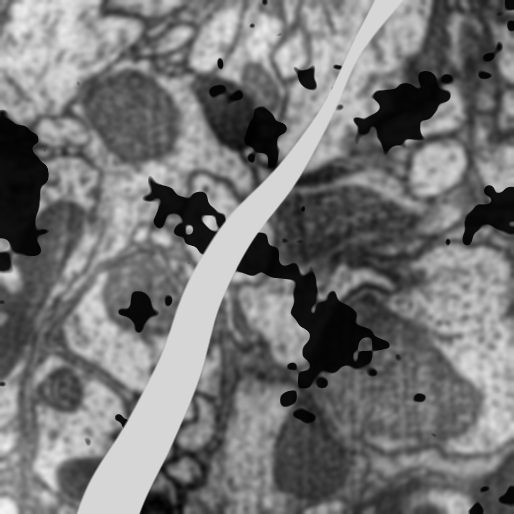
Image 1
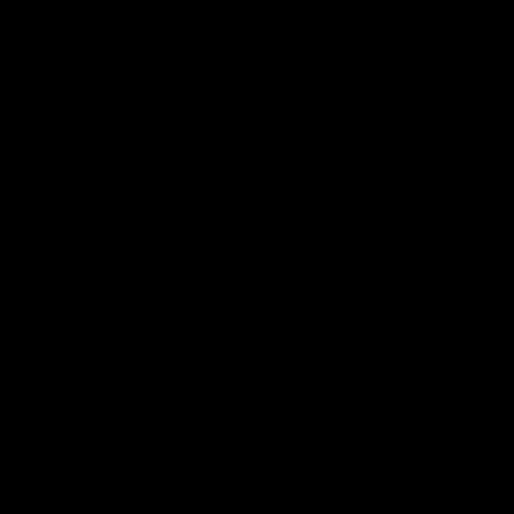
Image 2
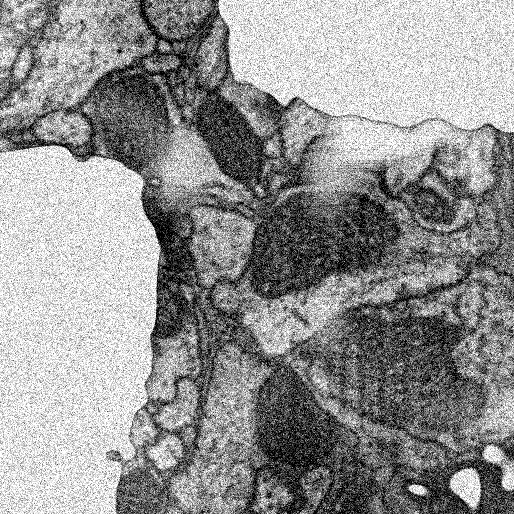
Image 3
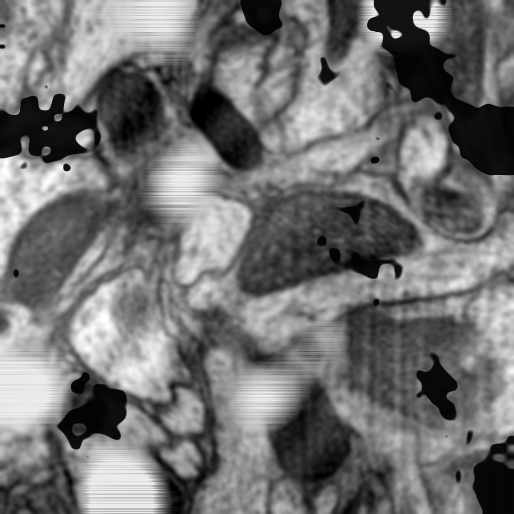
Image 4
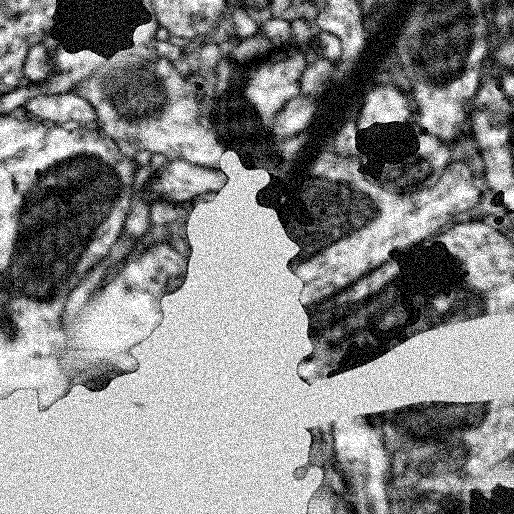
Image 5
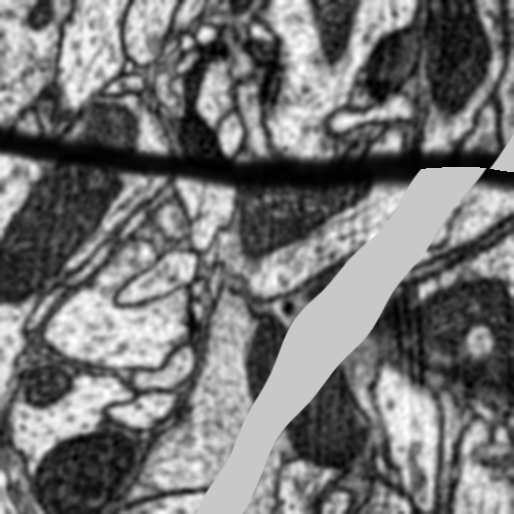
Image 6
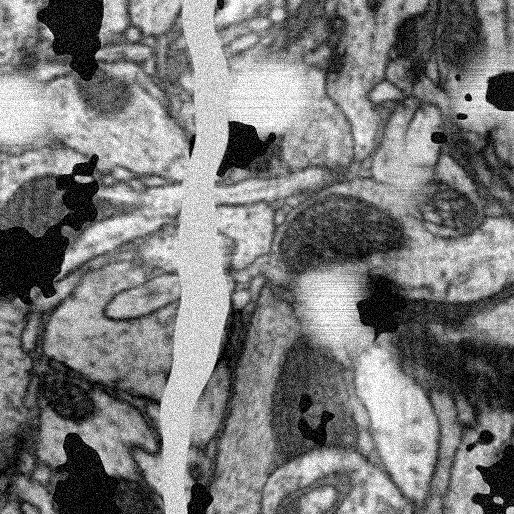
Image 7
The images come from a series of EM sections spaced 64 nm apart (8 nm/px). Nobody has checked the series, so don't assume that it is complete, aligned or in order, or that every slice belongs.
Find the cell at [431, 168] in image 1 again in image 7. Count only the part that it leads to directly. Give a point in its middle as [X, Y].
[426, 134]

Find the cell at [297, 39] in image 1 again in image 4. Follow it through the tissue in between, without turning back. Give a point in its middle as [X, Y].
[275, 91]

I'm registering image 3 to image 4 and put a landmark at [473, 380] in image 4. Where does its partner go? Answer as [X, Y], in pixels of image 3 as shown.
[465, 382]

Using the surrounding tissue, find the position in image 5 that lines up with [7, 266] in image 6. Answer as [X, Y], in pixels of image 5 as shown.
[28, 242]

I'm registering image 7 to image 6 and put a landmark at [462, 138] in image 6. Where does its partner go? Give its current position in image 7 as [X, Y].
[495, 133]

